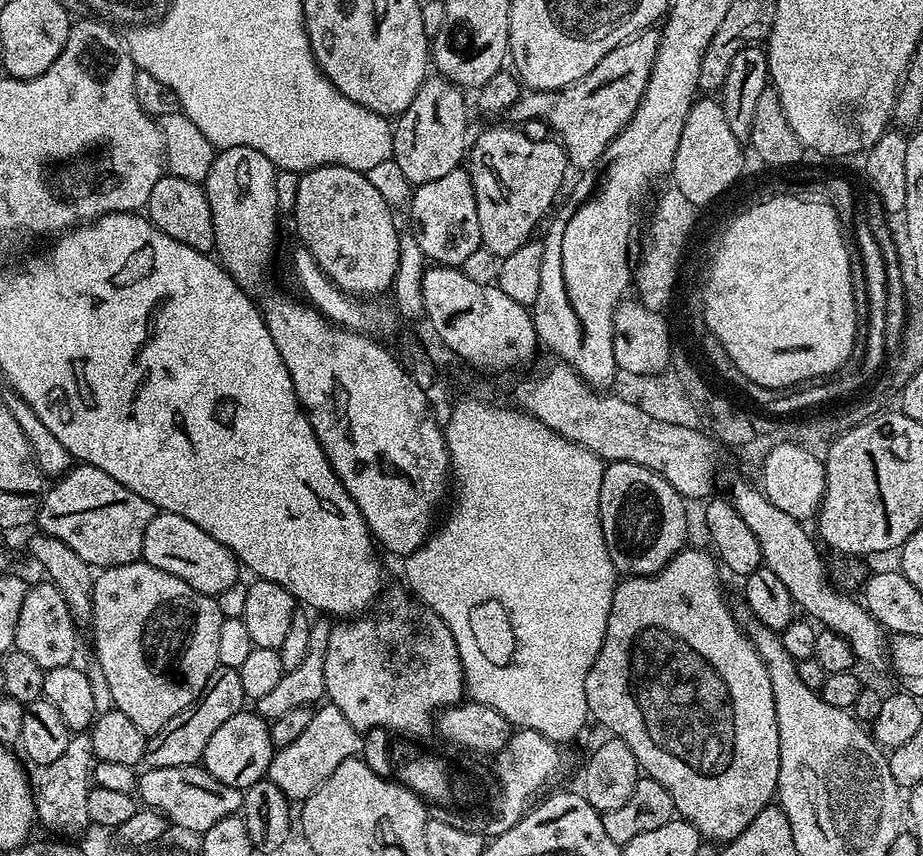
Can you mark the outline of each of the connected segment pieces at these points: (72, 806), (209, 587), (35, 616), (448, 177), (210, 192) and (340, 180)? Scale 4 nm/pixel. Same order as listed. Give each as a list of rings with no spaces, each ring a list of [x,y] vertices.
[[[75,733],[69,737],[65,753],[55,762],[43,765],[40,780],[36,782],[36,815],[37,821],[52,831],[49,833],[72,838],[80,833],[91,820],[87,813],[87,799],[92,787],[92,770],[95,756],[91,733]]]
[[[173,512],[153,515],[144,531],[142,560],[145,564],[186,581],[194,591],[204,592],[210,597],[226,591],[238,580],[238,561],[231,551],[219,544],[211,534],[203,532],[197,524]]]
[[[51,582],[36,584],[27,589],[22,602],[22,610],[18,614],[18,626],[16,627],[15,651],[22,654],[30,654],[34,662],[42,669],[54,666],[66,666],[73,663],[76,656],[76,635],[78,629],[70,618],[70,610],[66,610],[66,598],[56,585]]]
[[[463,167],[450,170],[450,174],[445,174],[443,178],[434,178],[434,182],[419,185],[411,193],[411,206],[411,235],[416,237],[422,254],[433,265],[460,268],[470,254],[481,248],[474,186]]]
[[[234,146],[217,151],[210,174],[202,185],[210,202],[215,255],[224,271],[241,286],[262,283],[276,252],[277,173],[278,169],[266,154],[258,154],[250,146]]]
[[[337,164],[315,168],[314,170],[303,173],[303,175],[299,177],[297,182],[297,201],[294,202],[291,212],[291,215],[296,218],[296,232],[300,235],[299,243],[307,248],[316,265],[320,267],[320,271],[325,272],[328,275],[328,279],[331,280],[342,293],[351,294],[356,298],[372,298],[375,297],[372,296],[375,292],[385,291],[387,293],[392,287],[393,280],[396,279],[401,233],[399,231],[396,232],[396,220],[392,217],[392,214],[394,214],[393,209],[383,200],[378,190],[370,186],[370,182],[367,181],[365,173],[355,172],[346,166],[338,166]]]

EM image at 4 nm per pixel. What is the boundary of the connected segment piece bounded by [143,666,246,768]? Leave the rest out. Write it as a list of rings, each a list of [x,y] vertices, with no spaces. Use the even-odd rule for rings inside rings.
[[[218,667],[210,674],[202,694],[186,710],[174,714],[162,730],[151,733],[144,745],[143,763],[149,768],[162,766],[186,766],[187,764],[200,764],[204,759],[206,742],[226,718],[238,714],[245,707],[246,697],[242,690],[242,678],[239,668]]]

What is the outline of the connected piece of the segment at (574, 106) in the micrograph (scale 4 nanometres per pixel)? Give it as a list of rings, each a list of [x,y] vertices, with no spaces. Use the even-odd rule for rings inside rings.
[[[645,30],[639,36],[619,44],[586,78],[557,92],[529,91],[510,109],[520,120],[545,120],[553,128],[555,139],[564,146],[569,165],[573,169],[595,168],[610,142],[630,122],[638,110],[638,102],[646,90],[652,63],[660,45],[655,31]]]

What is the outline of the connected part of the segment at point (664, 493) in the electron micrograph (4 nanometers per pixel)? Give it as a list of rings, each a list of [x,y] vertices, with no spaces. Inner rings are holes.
[[[614,460],[605,467],[602,490],[600,491],[600,525],[606,542],[606,550],[610,554],[610,562],[616,567],[617,573],[627,574],[628,576],[650,576],[658,569],[664,568],[666,562],[670,562],[670,558],[674,558],[677,552],[685,547],[687,540],[684,539],[688,536],[688,512],[684,509],[684,504],[686,505],[685,497],[680,496],[678,490],[674,490],[674,486],[670,486],[670,482],[666,482],[666,478],[662,478],[657,472],[650,470],[646,466],[638,466],[634,462]]]

